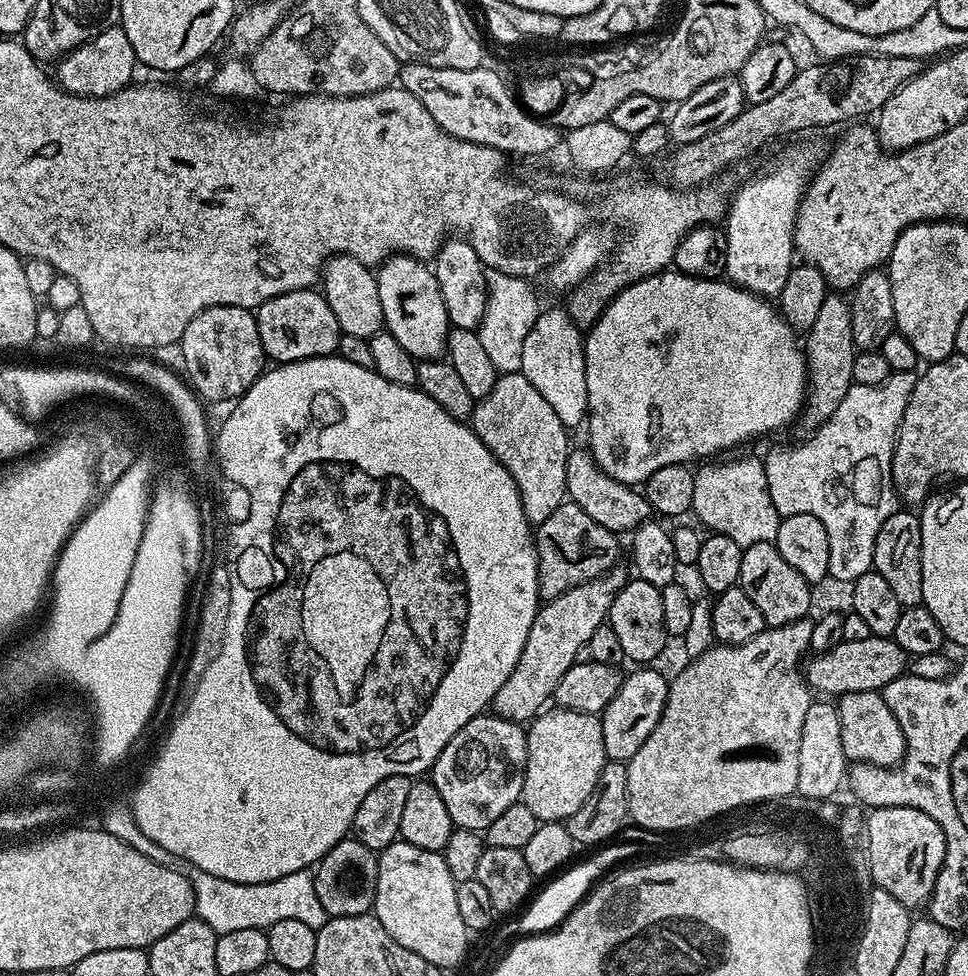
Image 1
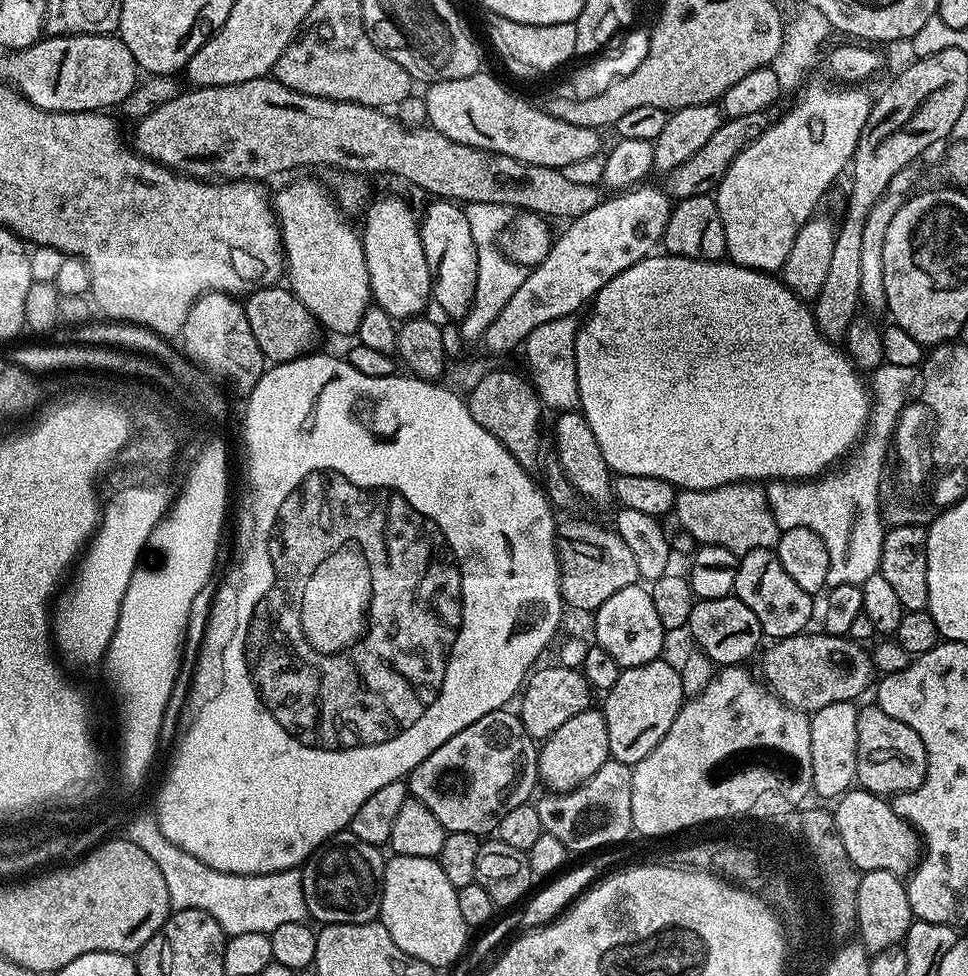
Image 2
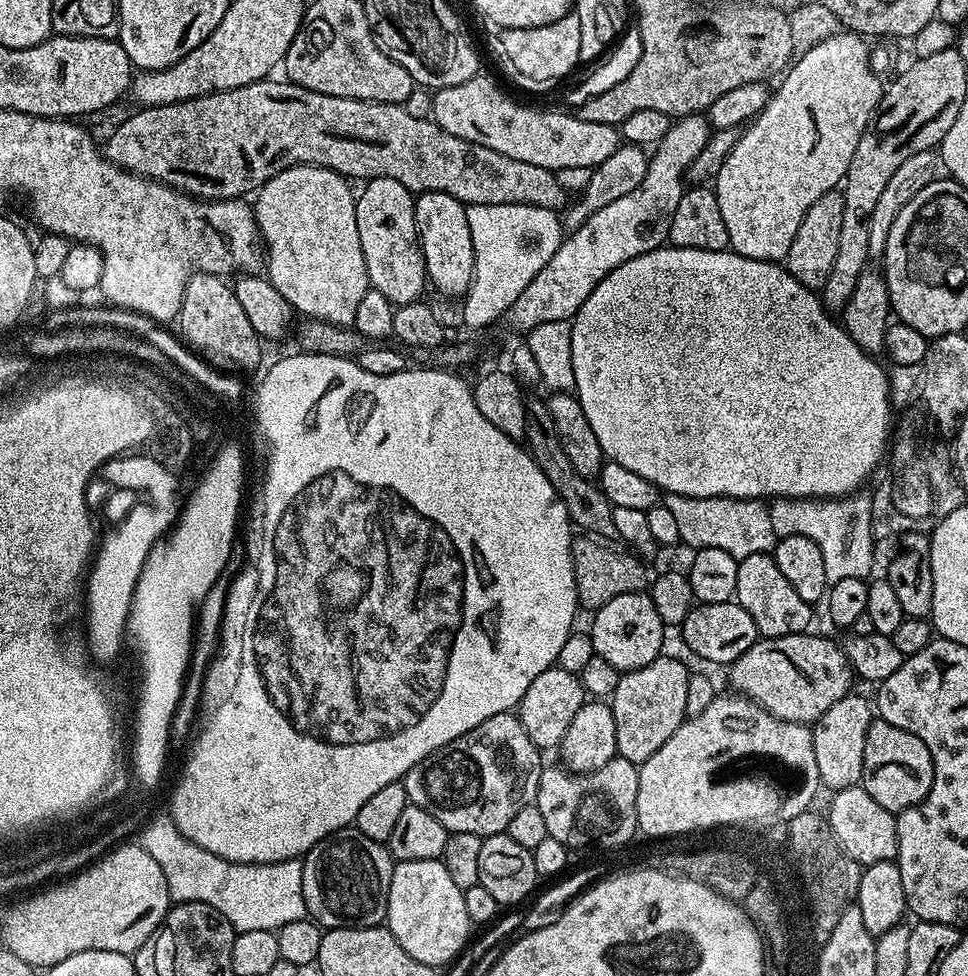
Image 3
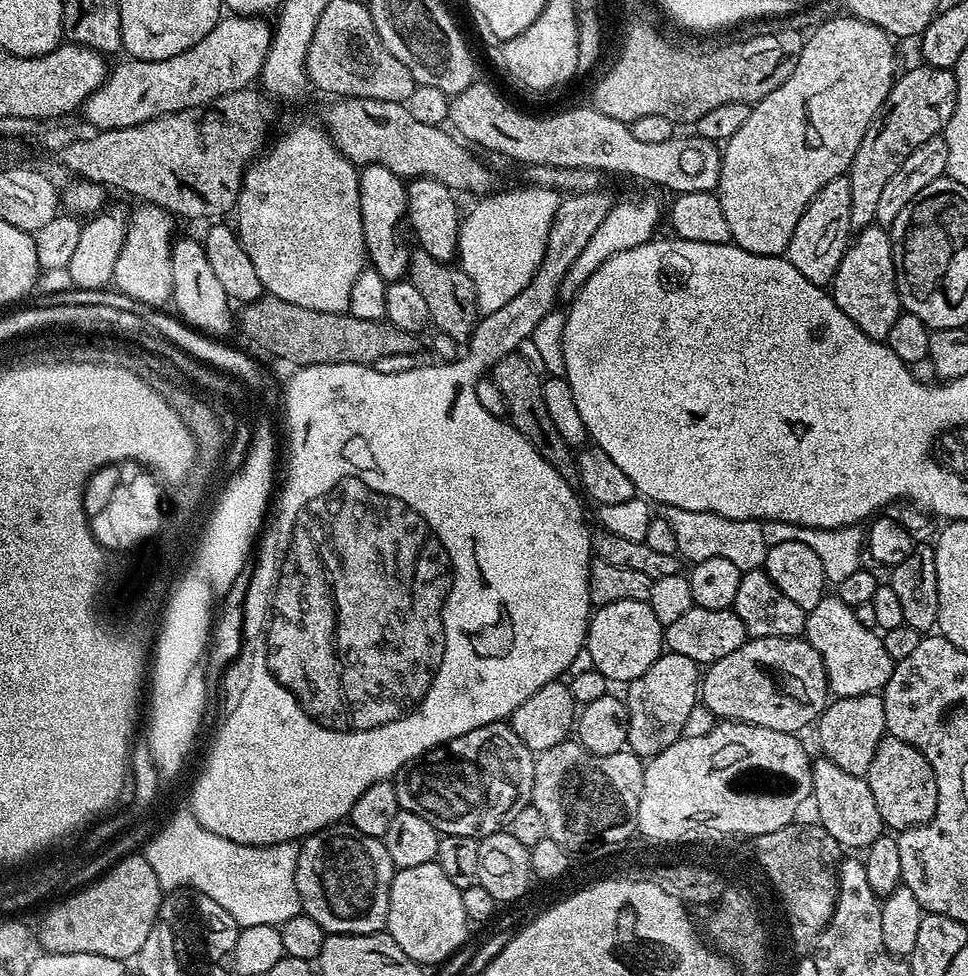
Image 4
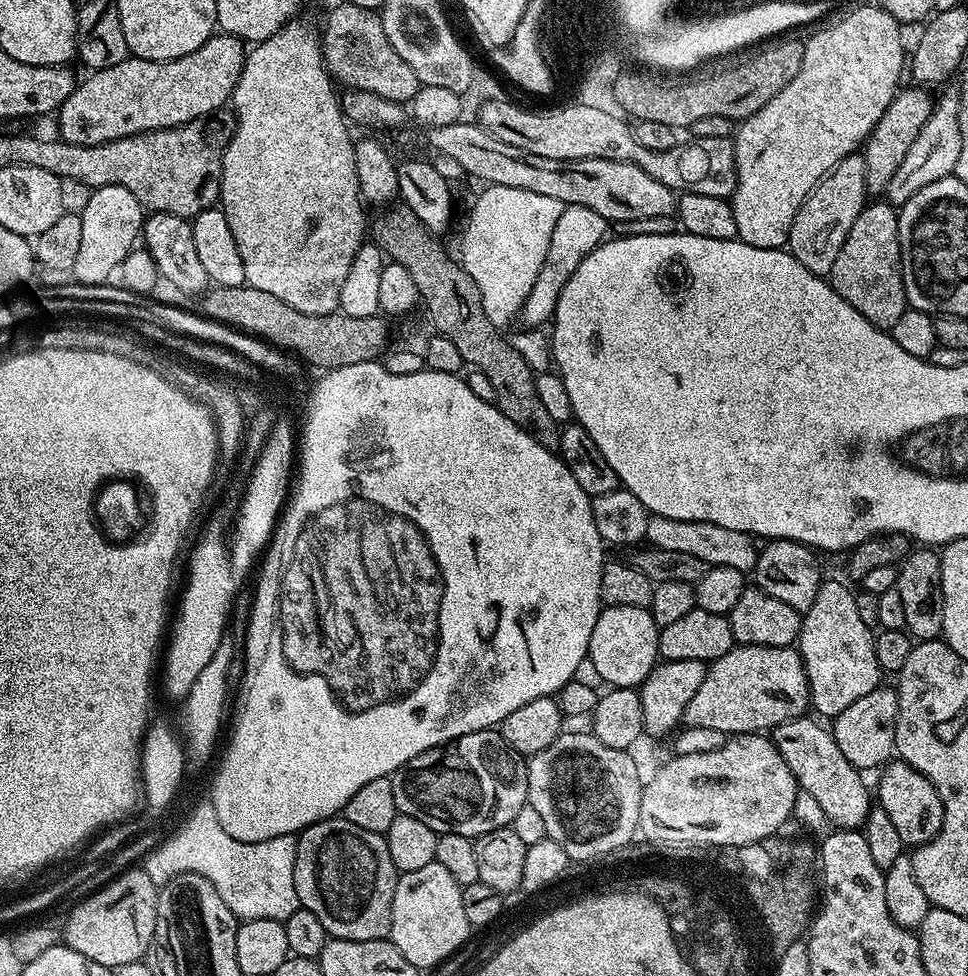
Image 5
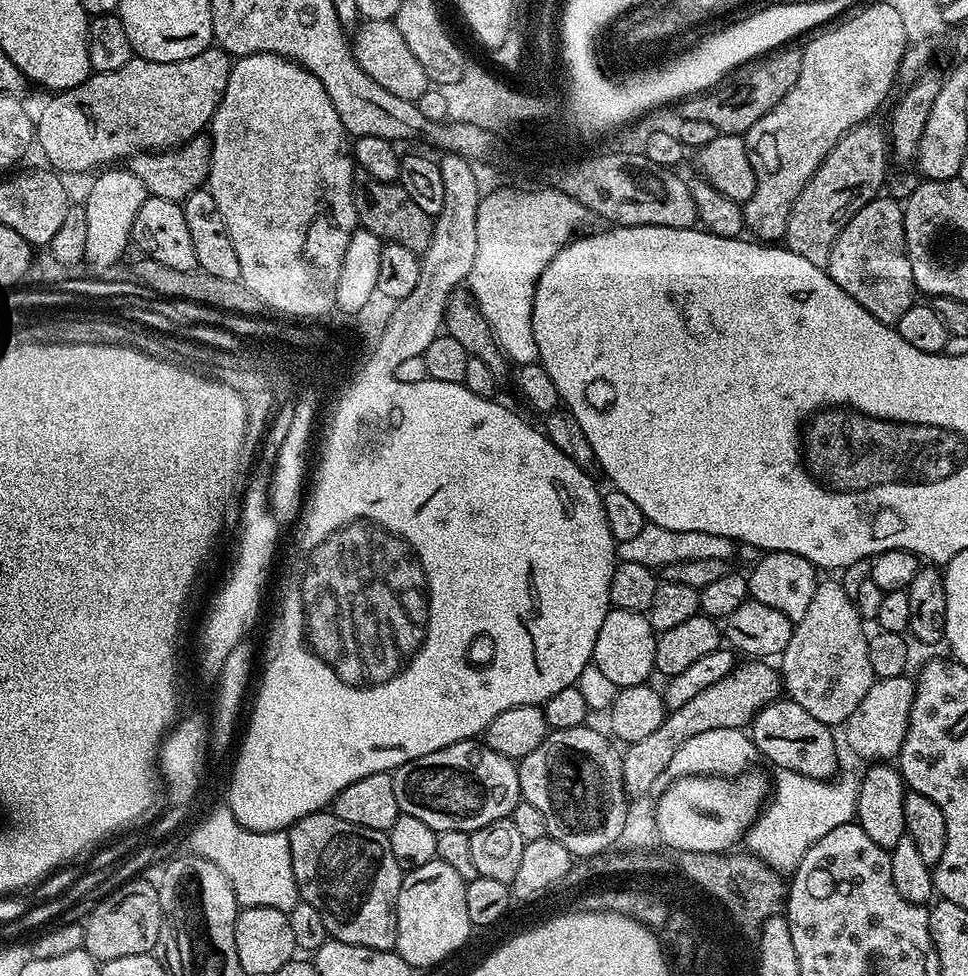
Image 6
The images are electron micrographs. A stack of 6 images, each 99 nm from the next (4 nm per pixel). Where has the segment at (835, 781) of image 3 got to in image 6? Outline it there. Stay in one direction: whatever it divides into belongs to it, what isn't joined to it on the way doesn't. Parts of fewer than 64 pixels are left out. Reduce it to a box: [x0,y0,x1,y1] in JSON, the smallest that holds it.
[842,674,916,762]

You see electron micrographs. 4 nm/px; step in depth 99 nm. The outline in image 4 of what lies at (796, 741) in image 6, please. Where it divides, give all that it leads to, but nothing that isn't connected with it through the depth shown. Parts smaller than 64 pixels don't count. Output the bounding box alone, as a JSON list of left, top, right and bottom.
[812,758,886,850]

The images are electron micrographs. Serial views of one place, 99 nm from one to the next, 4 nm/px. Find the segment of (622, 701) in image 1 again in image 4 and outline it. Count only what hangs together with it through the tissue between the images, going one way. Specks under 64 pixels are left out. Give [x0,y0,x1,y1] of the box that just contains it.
[627,651,701,758]

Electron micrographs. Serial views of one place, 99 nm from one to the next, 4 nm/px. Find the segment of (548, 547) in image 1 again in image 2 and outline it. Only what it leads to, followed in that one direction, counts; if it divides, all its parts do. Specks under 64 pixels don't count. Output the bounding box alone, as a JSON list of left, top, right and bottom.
[556,520,640,610]

